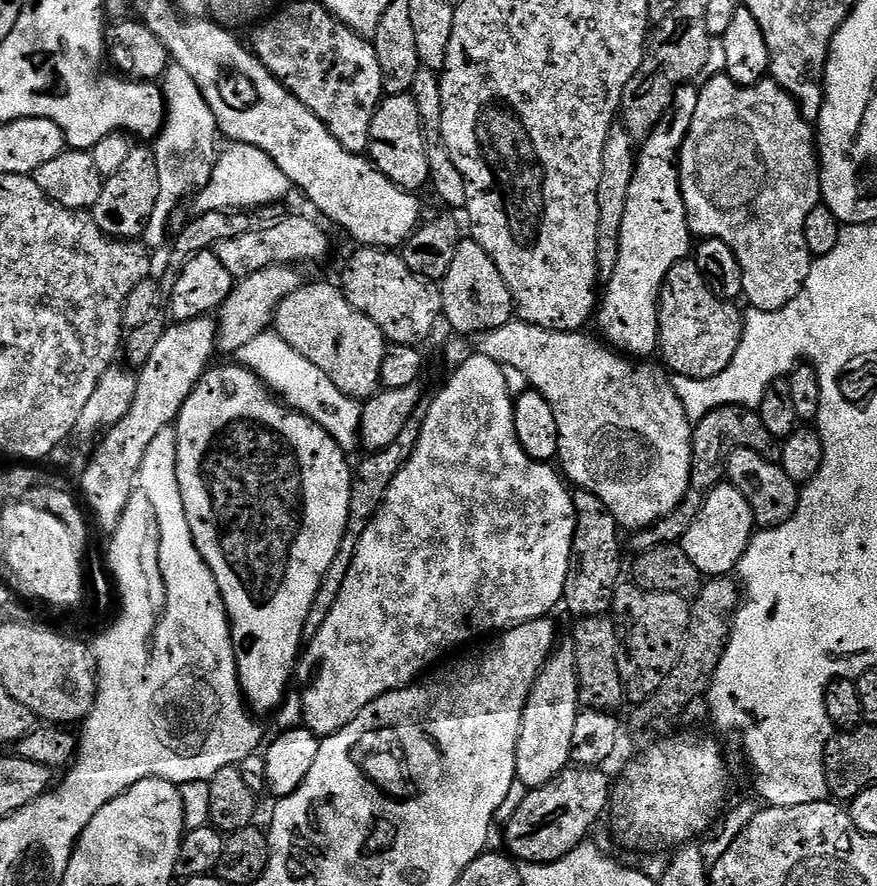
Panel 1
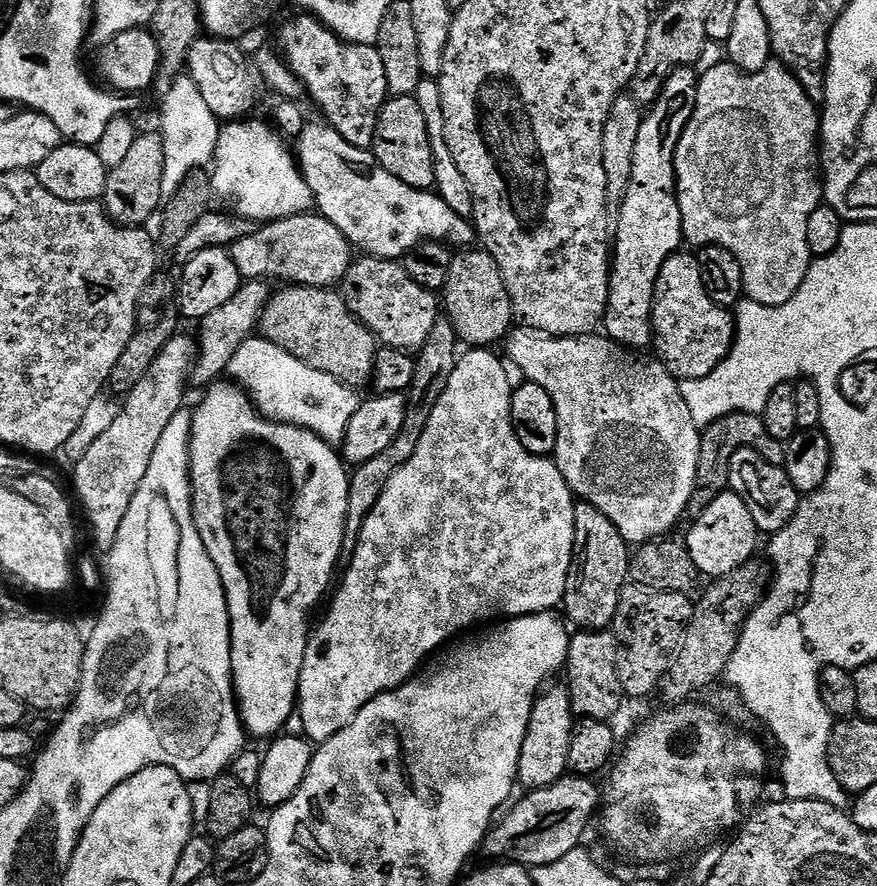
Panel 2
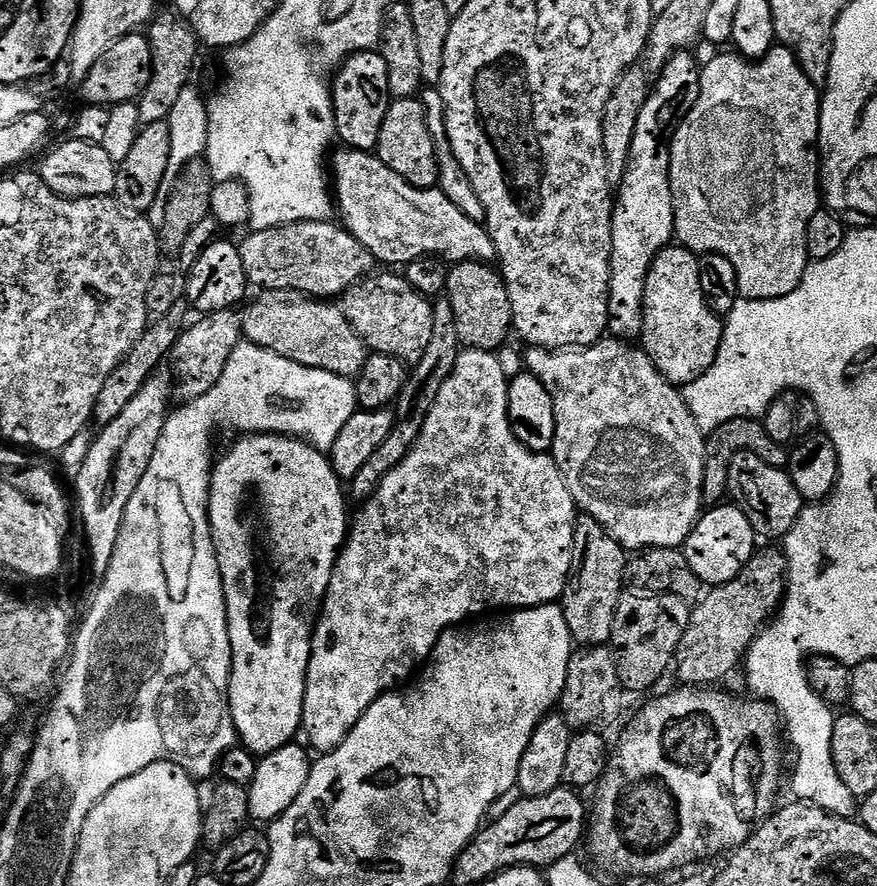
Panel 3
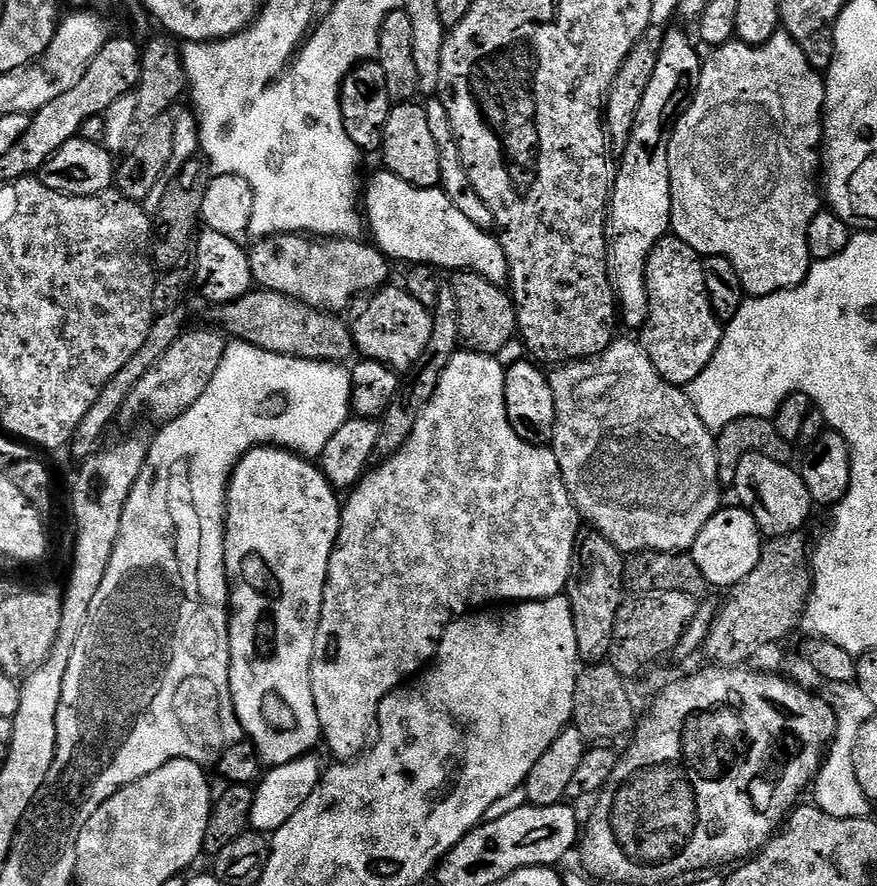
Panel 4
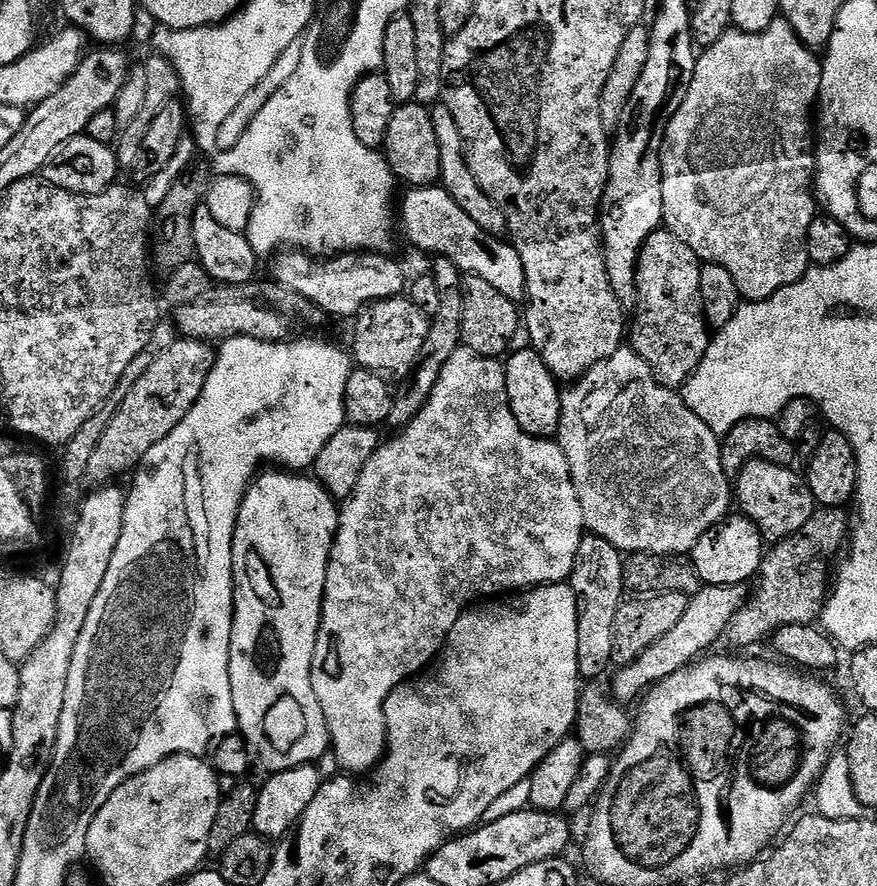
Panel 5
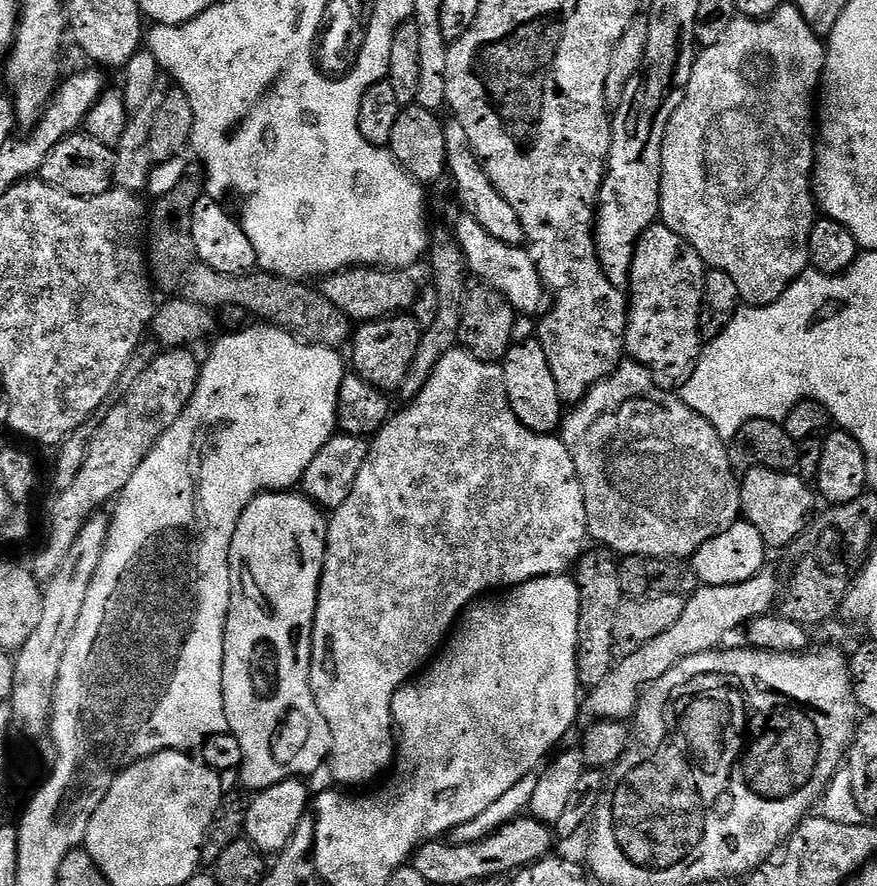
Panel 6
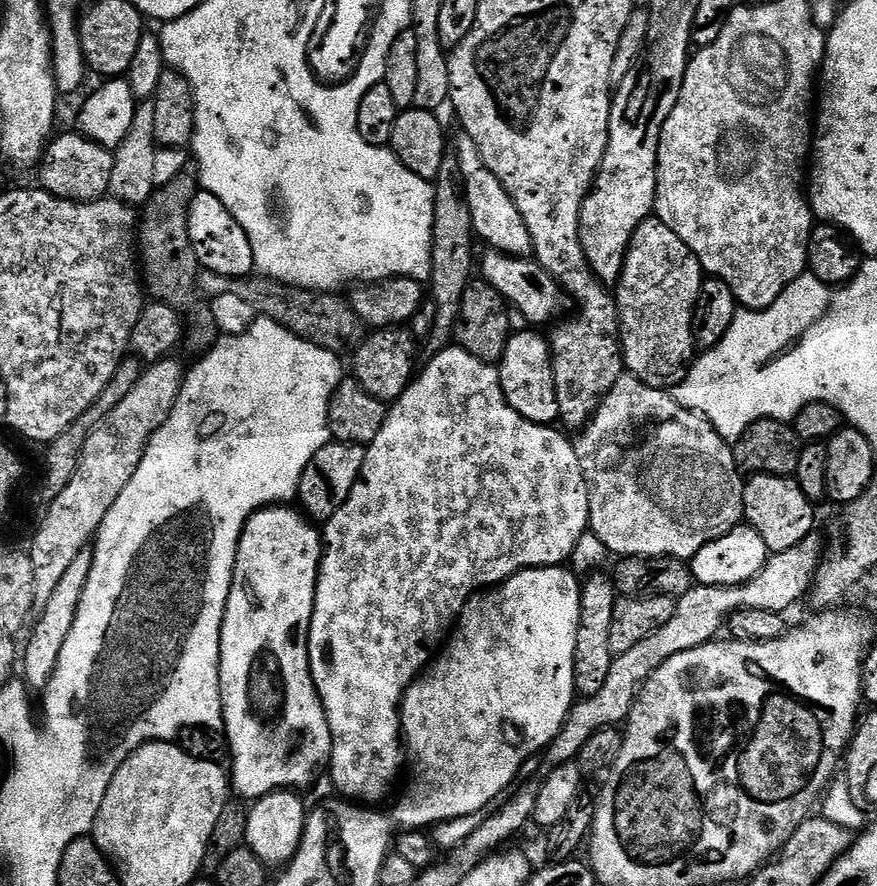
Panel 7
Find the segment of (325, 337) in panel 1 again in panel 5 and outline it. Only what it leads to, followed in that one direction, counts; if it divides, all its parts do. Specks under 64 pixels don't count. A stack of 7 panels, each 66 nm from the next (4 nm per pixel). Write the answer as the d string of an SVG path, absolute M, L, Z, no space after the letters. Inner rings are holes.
M205 298L199 304L187 304L175 309L174 325L177 333L186 340L223 342L235 336L249 336L262 342L284 342L289 339L290 322L278 310L252 300L218 302Z

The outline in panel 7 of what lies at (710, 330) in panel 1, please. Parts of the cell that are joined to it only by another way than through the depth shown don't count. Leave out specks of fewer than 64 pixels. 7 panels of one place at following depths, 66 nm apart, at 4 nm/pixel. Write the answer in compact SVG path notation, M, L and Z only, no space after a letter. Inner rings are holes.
M649 218L642 222L642 226L638 226L638 230L634 230L618 285L620 345L624 347L625 369L646 386L671 390L686 378L694 359L692 319L705 279L705 270L690 246L686 246L686 242L682 242L682 238L678 238L678 234L674 234L666 222Z

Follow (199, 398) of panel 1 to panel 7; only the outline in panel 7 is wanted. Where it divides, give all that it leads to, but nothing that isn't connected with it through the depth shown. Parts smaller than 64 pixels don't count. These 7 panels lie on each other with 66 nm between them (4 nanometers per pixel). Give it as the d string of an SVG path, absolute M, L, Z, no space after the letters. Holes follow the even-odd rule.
M262 508L246 522L238 542L230 598L222 618L220 693L224 711L223 733L232 760L230 788L235 795L237 792L245 796L240 798L248 802L258 801L272 792L301 790L315 782L316 775L329 767L332 758L330 726L312 681L308 657L308 635L314 614L316 579L320 573L322 532L307 515L293 508Z

